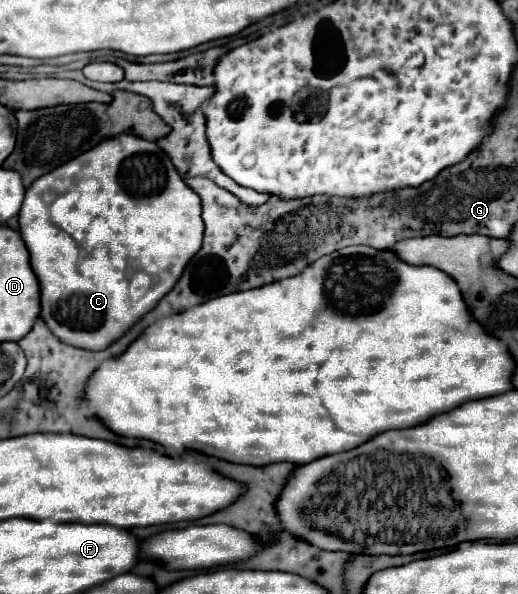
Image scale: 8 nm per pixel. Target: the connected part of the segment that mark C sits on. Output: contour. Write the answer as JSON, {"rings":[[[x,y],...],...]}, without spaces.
{"rings":[[[119,135],[117,139],[109,139],[101,143],[99,147],[83,153],[81,157],[57,167],[55,171],[39,177],[33,181],[33,185],[25,191],[25,201],[19,213],[19,233],[29,249],[29,261],[31,269],[37,275],[39,287],[41,287],[41,319],[49,327],[49,331],[61,339],[67,345],[79,347],[79,349],[91,349],[91,351],[101,351],[107,349],[113,341],[117,341],[121,335],[125,335],[145,313],[149,313],[169,289],[179,281],[185,265],[191,261],[191,257],[201,249],[201,239],[203,239],[203,219],[201,219],[201,199],[197,193],[193,193],[185,181],[179,177],[175,171],[173,163],[169,157],[151,141],[145,141],[135,135]]]}

